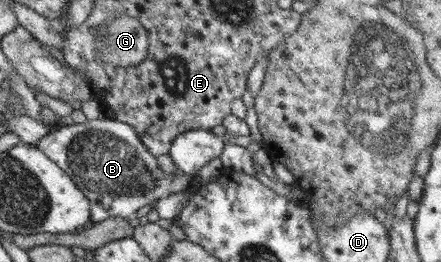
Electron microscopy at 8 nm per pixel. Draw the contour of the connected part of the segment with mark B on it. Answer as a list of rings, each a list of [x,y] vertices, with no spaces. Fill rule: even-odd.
[[[106,116],[102,119],[86,120],[83,124],[73,123],[64,127],[55,127],[37,141],[36,147],[51,162],[55,162],[61,170],[64,170],[73,184],[85,195],[89,202],[89,222],[91,223],[99,223],[111,217],[133,218],[134,213],[141,206],[161,198],[173,198],[176,192],[186,189],[191,182],[192,176],[183,171],[163,171],[158,166],[158,159],[139,141],[131,125],[114,121]]]

